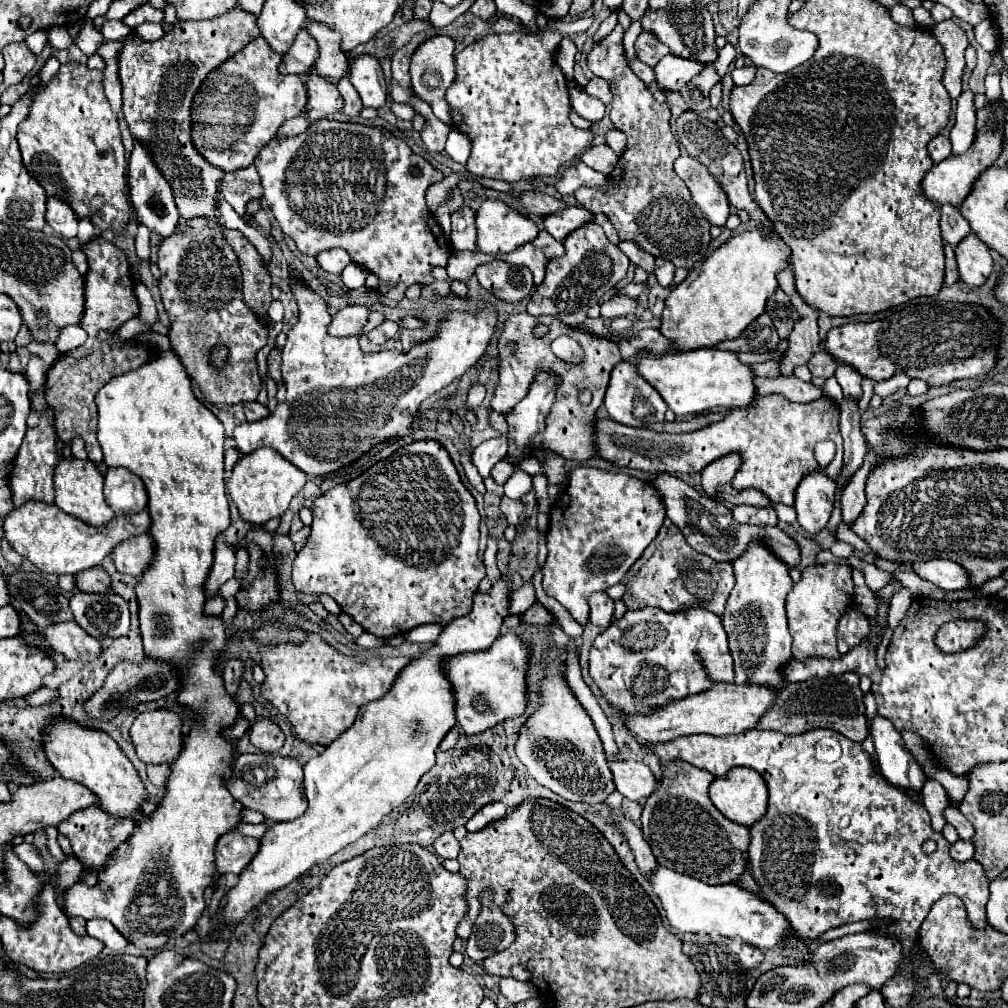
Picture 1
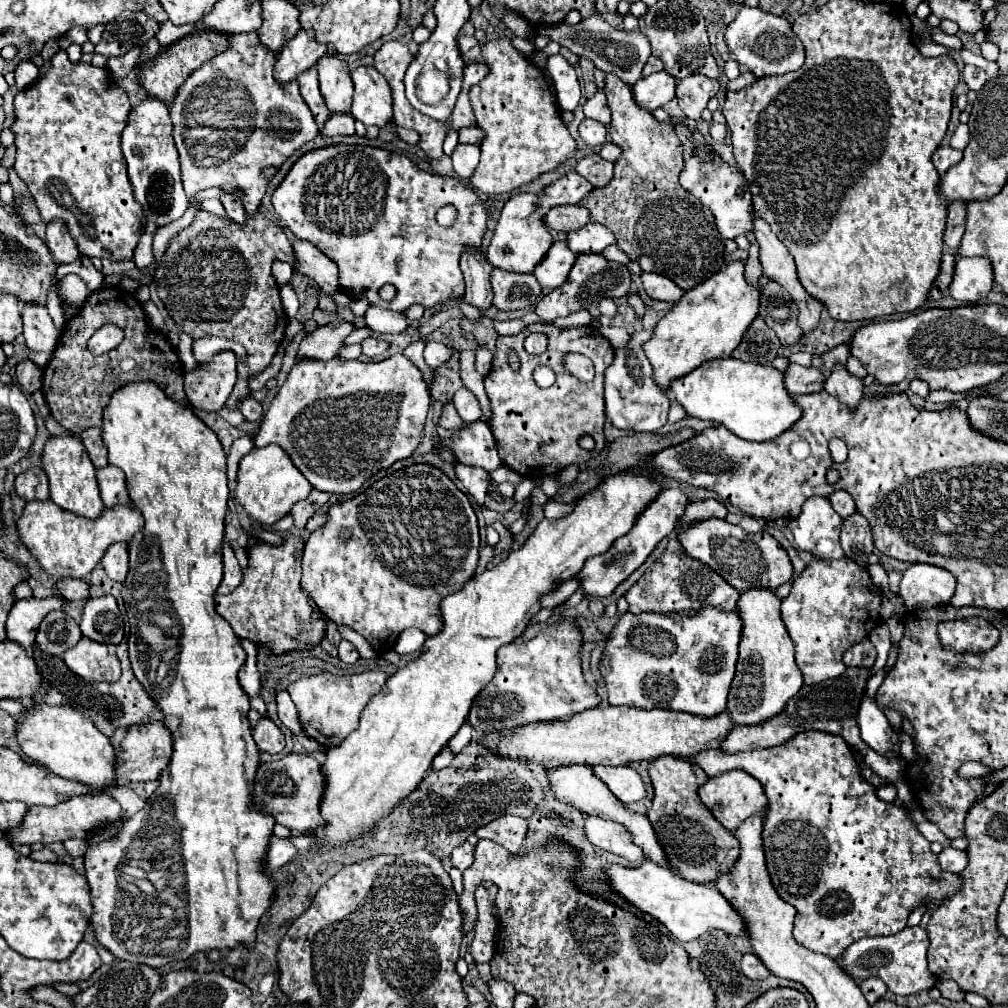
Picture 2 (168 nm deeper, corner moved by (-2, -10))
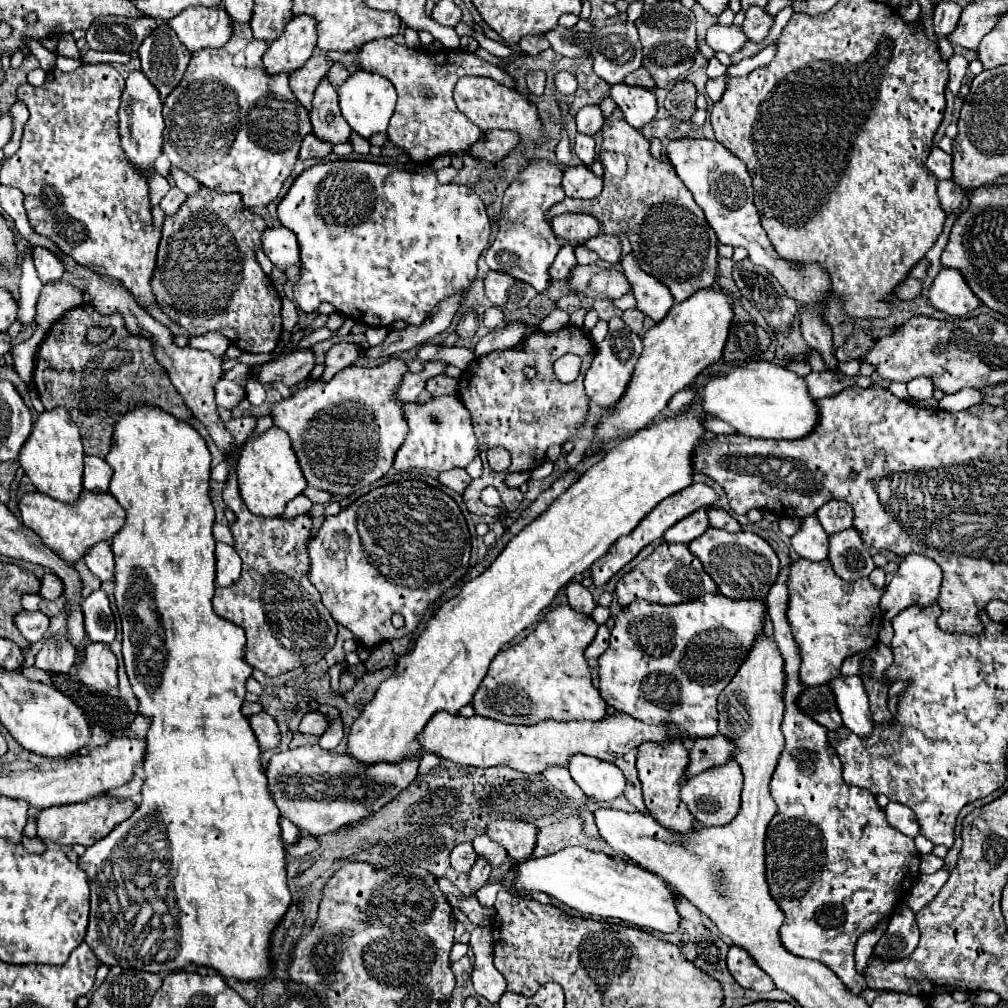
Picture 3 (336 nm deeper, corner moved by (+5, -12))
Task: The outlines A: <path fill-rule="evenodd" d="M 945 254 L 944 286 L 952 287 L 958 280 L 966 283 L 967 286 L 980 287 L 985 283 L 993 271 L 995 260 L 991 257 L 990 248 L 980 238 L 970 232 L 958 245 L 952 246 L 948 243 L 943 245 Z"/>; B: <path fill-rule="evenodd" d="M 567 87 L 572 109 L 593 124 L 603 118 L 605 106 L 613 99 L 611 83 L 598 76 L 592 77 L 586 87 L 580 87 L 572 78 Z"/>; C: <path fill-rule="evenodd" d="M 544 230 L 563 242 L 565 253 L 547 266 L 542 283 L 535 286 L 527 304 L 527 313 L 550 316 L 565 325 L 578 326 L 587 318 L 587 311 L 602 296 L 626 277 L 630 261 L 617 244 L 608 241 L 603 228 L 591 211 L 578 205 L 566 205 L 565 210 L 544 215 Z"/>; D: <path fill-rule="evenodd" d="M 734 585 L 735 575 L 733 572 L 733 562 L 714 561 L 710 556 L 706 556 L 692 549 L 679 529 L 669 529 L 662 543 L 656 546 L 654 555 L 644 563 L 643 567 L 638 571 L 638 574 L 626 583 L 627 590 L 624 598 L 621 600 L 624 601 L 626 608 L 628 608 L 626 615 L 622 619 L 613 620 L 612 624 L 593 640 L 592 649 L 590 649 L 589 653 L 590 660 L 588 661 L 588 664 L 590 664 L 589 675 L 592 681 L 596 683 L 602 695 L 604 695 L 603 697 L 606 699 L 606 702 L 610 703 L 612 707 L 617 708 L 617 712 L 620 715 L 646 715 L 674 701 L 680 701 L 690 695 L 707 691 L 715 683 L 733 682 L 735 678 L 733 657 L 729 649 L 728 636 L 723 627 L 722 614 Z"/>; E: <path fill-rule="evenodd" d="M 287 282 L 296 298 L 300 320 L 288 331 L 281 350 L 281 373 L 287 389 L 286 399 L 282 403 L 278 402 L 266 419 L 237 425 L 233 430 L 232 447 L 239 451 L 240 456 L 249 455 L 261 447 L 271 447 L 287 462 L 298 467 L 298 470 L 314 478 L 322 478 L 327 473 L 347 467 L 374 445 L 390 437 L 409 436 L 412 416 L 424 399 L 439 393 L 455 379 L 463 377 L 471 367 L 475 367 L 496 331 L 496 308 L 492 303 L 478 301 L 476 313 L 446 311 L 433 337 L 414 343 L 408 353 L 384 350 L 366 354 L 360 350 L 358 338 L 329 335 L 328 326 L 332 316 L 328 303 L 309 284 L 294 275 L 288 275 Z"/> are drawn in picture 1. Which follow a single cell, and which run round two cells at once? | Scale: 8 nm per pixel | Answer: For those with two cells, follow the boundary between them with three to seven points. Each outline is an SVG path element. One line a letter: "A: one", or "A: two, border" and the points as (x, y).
A: two, border (955, 246), (953, 251), (959, 279)
B: two, border (584, 87), (588, 94), (597, 97), (604, 106)
C: two, border (593, 221), (588, 221), (572, 230), (564, 241)
D: two, border (628, 610), (655, 606), (668, 612), (675, 612), (699, 606), (721, 618)
E: one

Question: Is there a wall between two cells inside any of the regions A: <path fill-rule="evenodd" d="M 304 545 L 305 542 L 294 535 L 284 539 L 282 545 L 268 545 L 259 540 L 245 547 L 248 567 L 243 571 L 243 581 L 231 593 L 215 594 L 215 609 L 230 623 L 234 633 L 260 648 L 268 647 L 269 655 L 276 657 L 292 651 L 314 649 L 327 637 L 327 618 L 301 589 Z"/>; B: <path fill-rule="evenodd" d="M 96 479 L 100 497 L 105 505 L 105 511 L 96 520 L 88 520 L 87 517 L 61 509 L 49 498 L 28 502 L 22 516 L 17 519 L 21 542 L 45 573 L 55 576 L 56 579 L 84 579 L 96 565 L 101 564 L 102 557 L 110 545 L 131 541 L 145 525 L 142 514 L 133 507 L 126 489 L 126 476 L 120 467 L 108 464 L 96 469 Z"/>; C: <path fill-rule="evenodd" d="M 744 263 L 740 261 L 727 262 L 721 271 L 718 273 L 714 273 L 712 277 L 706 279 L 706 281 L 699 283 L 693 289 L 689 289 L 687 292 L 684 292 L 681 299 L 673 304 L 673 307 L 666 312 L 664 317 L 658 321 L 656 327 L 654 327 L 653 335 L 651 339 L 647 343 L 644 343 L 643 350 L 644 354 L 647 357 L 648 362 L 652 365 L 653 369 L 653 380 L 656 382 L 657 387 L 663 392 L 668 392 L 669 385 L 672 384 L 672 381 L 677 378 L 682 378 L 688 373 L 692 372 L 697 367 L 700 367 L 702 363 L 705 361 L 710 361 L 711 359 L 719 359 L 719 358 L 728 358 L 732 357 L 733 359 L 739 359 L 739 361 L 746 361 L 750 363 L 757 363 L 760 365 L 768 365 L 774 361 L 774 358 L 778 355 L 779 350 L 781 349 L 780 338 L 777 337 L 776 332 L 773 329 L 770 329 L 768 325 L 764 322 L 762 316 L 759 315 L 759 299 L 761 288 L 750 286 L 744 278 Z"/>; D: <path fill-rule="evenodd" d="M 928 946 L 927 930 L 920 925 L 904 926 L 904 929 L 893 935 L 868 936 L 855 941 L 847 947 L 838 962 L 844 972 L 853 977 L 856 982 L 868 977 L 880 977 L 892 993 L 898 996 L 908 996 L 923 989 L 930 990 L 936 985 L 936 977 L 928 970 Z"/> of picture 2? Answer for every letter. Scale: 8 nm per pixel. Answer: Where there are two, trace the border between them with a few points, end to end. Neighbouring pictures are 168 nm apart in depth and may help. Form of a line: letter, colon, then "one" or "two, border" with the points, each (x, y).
A: one
B: two, border (132, 504), (116, 504), (113, 507), (105, 507)
C: two, border (758, 314), (741, 336), (740, 342), (732, 351), (731, 356)
D: one

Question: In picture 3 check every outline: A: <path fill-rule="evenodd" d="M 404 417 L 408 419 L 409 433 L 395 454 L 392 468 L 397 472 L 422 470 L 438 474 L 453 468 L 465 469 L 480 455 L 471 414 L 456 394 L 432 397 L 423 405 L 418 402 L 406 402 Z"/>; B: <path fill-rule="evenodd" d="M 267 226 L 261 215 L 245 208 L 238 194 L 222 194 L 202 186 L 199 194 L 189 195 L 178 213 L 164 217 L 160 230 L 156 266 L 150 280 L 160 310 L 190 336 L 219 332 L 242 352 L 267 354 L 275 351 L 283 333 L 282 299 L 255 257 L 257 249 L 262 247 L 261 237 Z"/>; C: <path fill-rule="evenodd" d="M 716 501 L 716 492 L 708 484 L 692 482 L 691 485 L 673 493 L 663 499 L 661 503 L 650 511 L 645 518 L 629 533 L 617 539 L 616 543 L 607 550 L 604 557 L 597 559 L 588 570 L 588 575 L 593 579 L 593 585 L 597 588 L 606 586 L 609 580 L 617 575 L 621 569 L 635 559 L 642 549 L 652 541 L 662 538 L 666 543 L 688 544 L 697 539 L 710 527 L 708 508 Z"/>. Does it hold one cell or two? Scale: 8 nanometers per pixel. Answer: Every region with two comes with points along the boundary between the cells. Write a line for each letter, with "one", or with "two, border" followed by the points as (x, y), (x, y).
A: one
B: one
C: two, border (707, 508), (698, 508), (679, 519), (662, 535), (662, 538)

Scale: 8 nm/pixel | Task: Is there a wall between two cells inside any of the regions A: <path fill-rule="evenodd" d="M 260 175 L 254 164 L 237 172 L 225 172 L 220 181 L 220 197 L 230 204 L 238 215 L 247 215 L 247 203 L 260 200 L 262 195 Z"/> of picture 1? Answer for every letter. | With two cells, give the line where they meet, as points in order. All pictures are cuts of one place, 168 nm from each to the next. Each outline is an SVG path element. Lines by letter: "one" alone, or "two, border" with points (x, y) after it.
A: one

